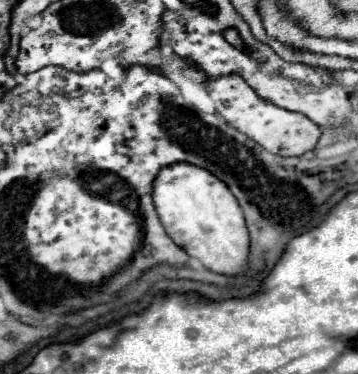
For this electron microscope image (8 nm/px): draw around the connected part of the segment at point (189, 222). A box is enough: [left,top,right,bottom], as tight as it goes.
[152,164,250,276]

